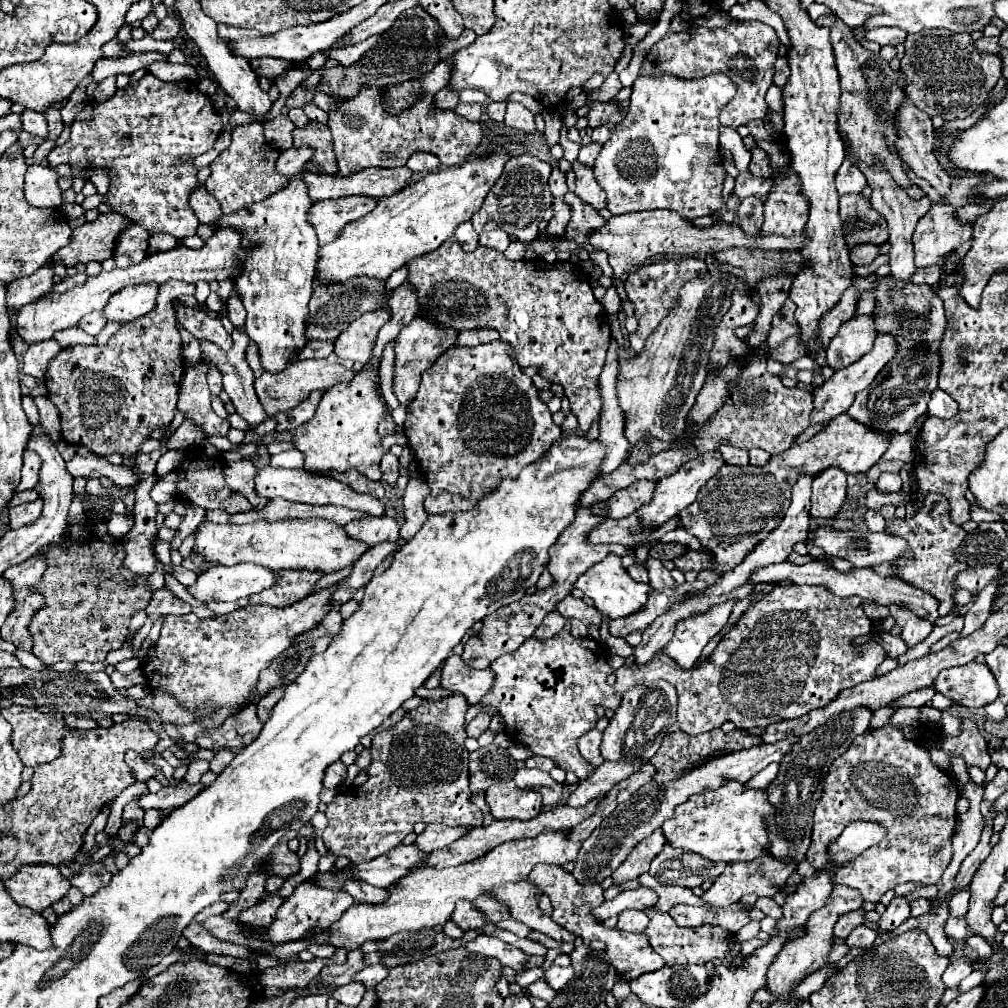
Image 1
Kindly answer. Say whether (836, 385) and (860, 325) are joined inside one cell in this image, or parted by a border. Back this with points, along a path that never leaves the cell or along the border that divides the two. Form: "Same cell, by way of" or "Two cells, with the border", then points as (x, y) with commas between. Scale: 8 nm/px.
Two cells, with the border (835, 371), (847, 368), (847, 366), (860, 360), (867, 352), (870, 352), (873, 349), (877, 333)

